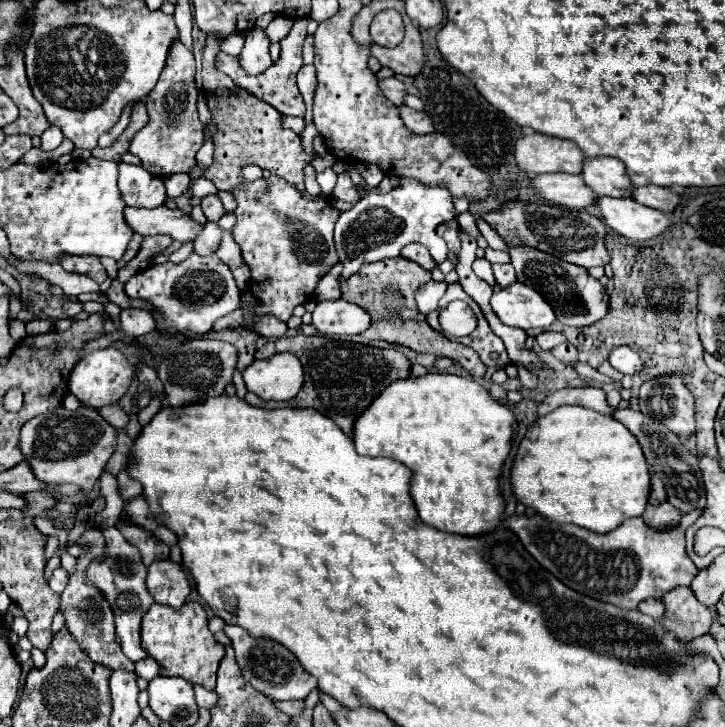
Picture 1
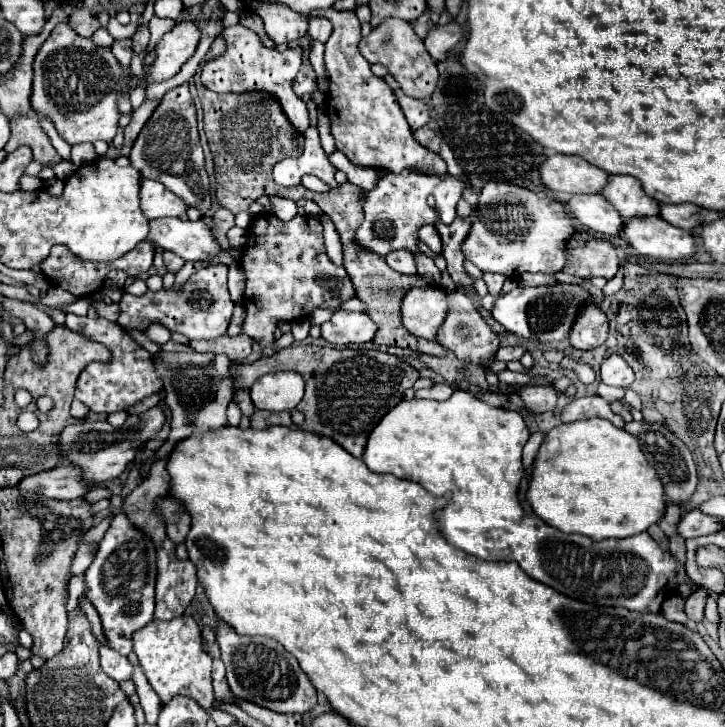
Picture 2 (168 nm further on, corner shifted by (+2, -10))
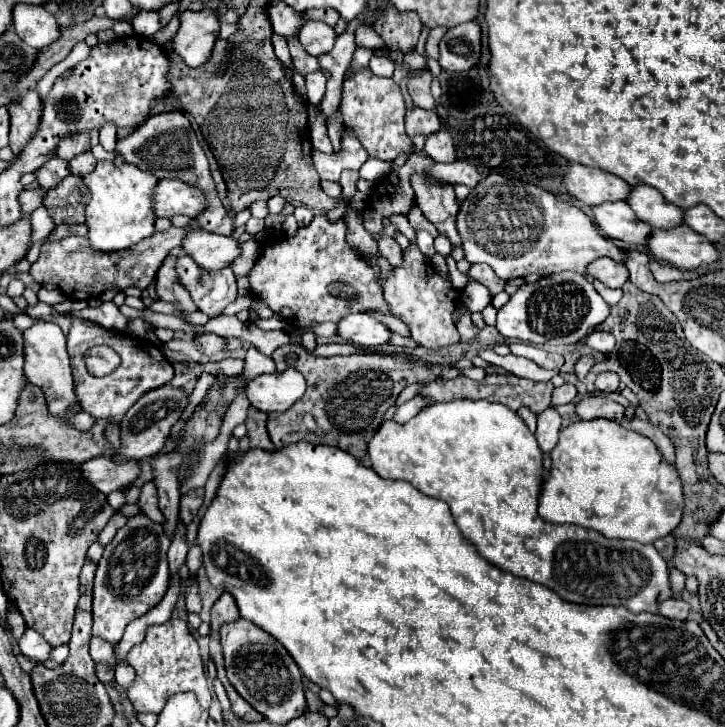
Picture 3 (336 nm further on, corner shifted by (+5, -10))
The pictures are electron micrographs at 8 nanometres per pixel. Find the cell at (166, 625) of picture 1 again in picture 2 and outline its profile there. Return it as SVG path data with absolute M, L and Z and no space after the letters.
M178 616L168 622L150 620L150 624L134 632L134 652L150 686L160 696L162 704L170 702L174 696L188 696L194 698L206 710L212 706L212 658L202 652L200 644L200 628L196 620L190 616Z

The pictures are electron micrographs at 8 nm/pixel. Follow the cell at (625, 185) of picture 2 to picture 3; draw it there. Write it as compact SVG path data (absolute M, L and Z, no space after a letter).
M647 184L633 186L627 204L635 212L635 216L647 222L653 228L671 228L679 226L683 220L683 210L671 202L667 202L655 188Z

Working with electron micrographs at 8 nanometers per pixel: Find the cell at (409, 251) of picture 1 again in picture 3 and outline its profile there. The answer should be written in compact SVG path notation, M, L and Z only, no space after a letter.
M379 238L379 252L389 260L391 266L399 266L399 262L403 262L403 250L401 246L393 240L393 238Z

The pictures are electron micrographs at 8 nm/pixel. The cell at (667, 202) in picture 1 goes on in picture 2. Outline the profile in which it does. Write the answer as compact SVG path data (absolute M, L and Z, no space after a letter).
M664 204L660 208L660 216L682 230L694 230L696 226L700 226L700 212L702 208L696 204Z

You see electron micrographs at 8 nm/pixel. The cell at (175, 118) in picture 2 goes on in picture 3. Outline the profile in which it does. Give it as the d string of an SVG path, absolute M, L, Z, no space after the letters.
M173 110L167 114L153 116L151 120L141 124L137 130L133 130L127 138L117 140L115 152L123 154L129 164L135 164L141 170L147 170L147 172L155 174L157 178L179 178L179 180L203 190L203 196L207 198L207 210L203 210L203 214L195 216L199 226L203 230L223 234L223 236L229 236L233 232L231 216L217 196L207 156L205 156L199 140L195 138L195 132L191 130L189 118L183 112Z

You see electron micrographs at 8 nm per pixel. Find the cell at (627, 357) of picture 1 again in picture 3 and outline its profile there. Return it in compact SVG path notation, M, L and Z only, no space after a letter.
M601 372L601 374L597 374L595 386L597 386L597 390L603 390L603 392L615 392L619 388L619 374Z

